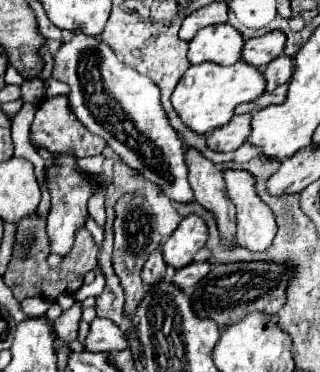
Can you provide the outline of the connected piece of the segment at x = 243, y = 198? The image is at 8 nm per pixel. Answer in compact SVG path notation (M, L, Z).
M225 170L227 192L237 206L237 244L251 252L265 252L277 232L271 208L255 194L255 178L245 170Z

